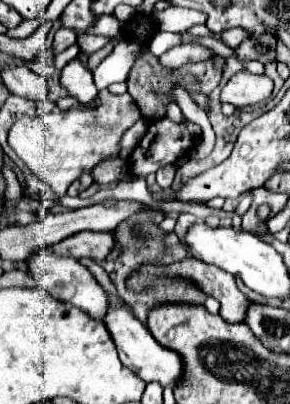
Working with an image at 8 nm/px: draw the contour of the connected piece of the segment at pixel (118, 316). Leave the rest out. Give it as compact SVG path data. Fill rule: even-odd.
M108 295L108 313L104 315L102 323L106 325L116 351L120 355L120 361L132 371L136 373L140 379L144 381L158 381L162 387L172 387L176 385L180 373L182 373L182 361L178 353L172 353L168 349L164 349L148 331L146 325L142 325L126 307L124 303L116 297L116 295Z

